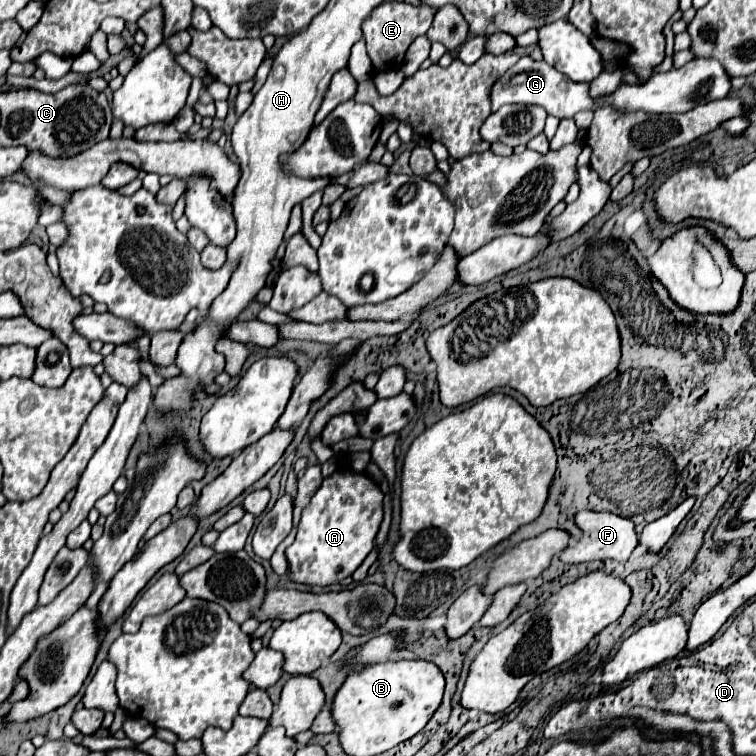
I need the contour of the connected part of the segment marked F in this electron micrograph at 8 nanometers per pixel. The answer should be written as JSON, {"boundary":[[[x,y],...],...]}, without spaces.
{"boundary":[[[581,511],[575,521],[583,521],[583,539],[579,539],[577,543],[569,545],[567,551],[563,551],[559,555],[559,559],[563,563],[589,563],[589,561],[605,561],[605,559],[613,559],[613,561],[625,561],[631,551],[637,547],[637,533],[633,529],[631,519],[627,517],[619,517],[613,513],[595,513],[595,511]]]}

